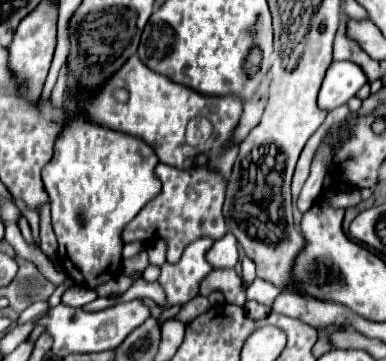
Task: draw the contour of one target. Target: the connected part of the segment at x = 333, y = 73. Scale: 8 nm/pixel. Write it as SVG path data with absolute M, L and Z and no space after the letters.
M336 61L326 71L322 89L318 93L318 107L332 111L340 105L346 105L346 101L354 97L362 85L366 85L364 71L360 71L356 63Z

